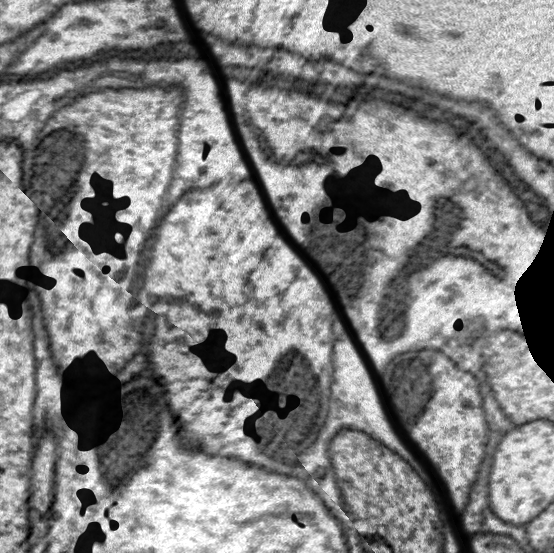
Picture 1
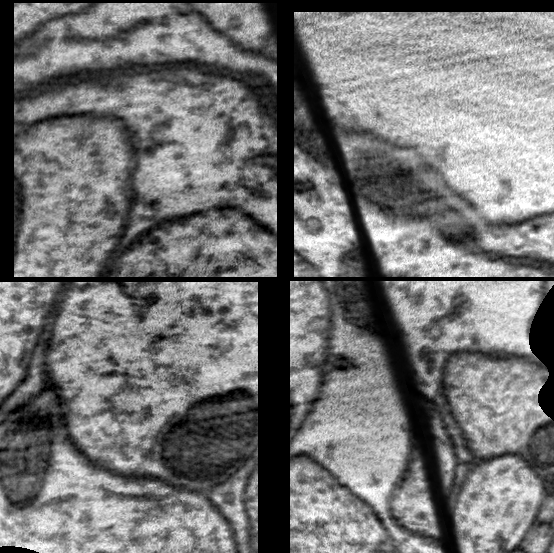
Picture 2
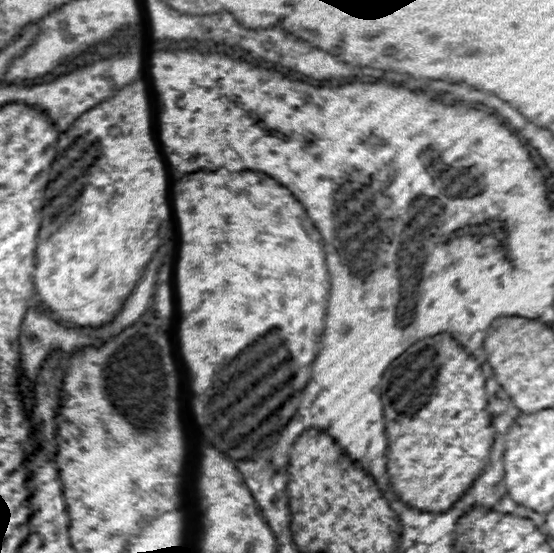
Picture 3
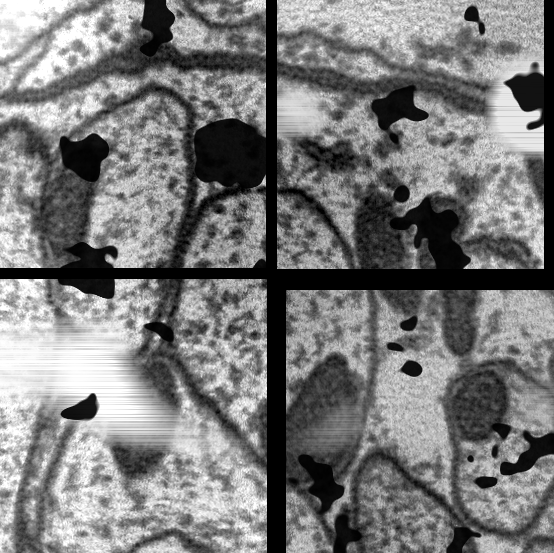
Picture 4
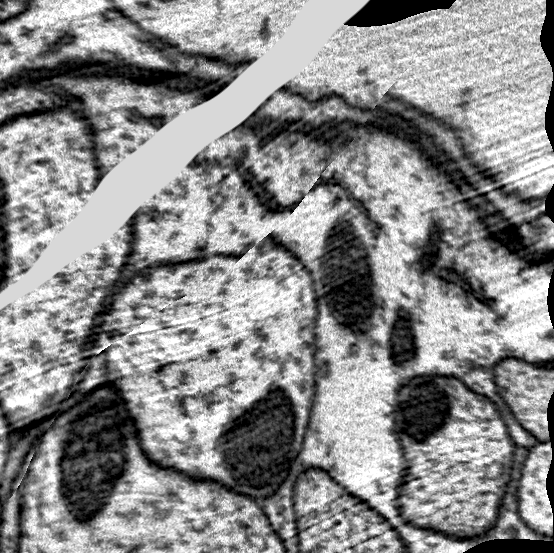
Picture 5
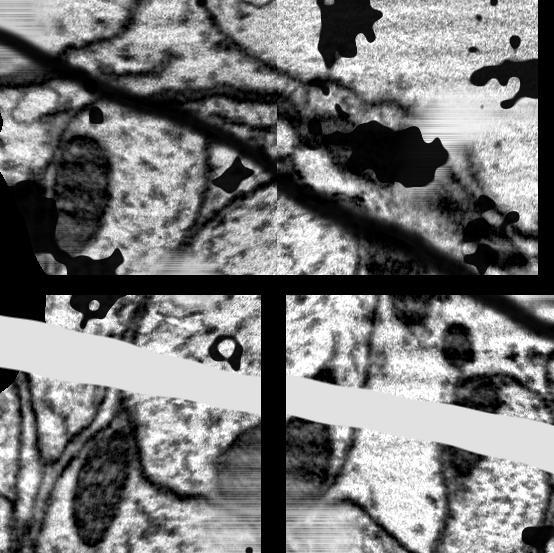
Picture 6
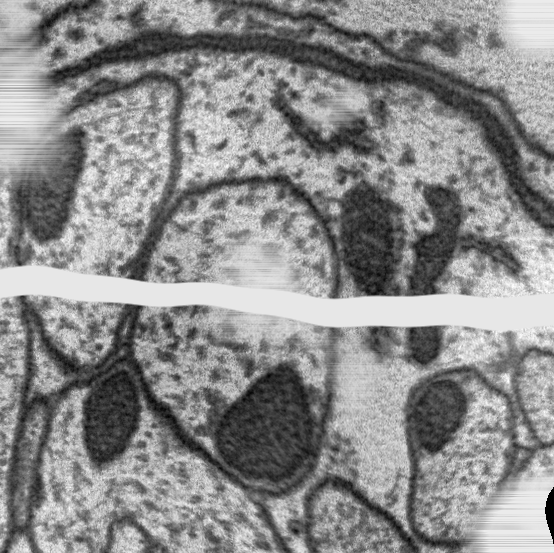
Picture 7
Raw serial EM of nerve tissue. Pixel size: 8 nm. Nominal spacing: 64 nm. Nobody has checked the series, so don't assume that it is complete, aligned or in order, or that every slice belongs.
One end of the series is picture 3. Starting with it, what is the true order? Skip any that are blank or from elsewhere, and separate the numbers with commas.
3, 4, 7, 1, 5, 6, 2

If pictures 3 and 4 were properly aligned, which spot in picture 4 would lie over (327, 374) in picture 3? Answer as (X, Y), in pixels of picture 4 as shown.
(386, 384)

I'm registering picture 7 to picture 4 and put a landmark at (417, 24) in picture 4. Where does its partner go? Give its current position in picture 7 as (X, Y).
(411, 8)

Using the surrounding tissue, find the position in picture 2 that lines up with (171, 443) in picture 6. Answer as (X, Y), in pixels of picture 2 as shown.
(109, 409)

